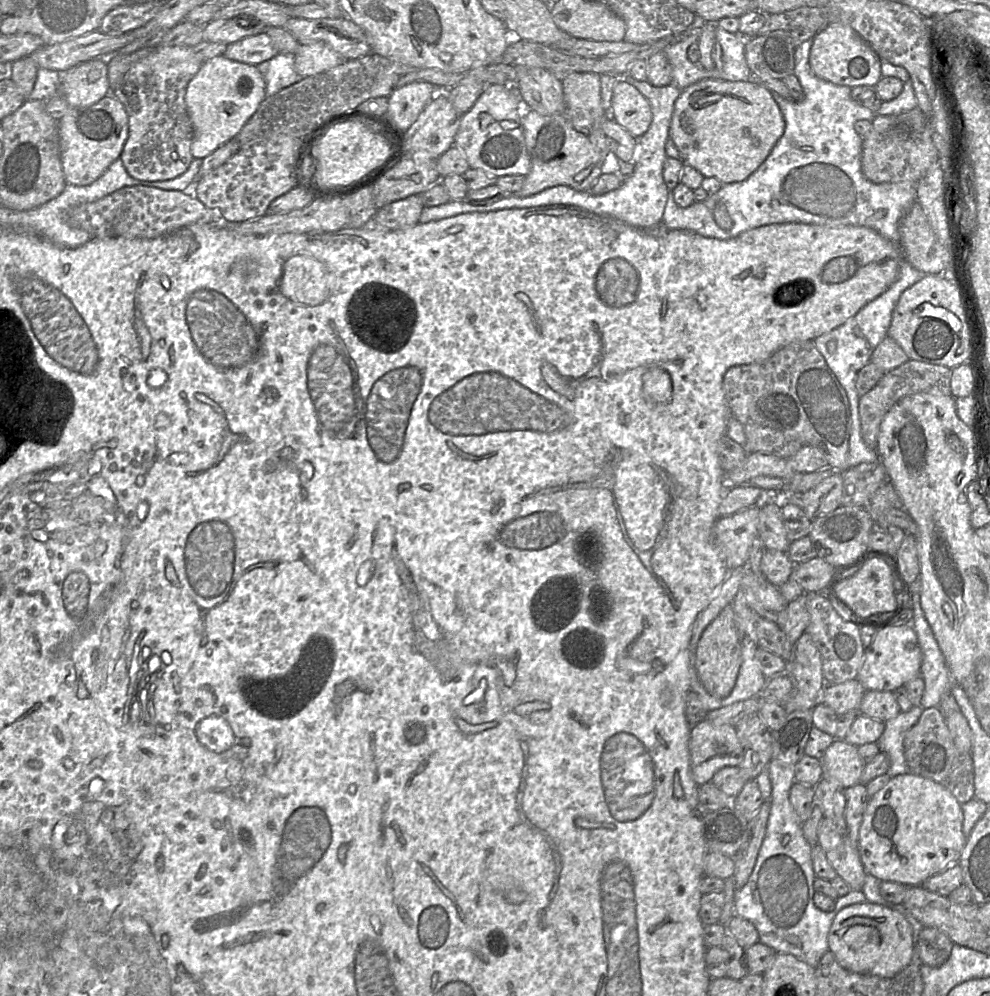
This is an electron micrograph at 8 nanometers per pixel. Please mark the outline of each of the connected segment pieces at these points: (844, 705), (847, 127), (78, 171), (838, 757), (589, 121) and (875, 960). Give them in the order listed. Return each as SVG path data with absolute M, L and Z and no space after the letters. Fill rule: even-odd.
M857 679L841 684L828 684L821 694L821 701L841 715L859 710L866 691L867 689Z
M813 38L804 41L795 50L794 74L798 78L805 97L802 101L794 101L772 92L785 121L785 130L765 161L747 179L722 184L714 194L703 202L695 201L688 207L679 207L674 201L672 190L669 191L664 214L663 225L668 229L688 230L701 236L715 239L730 239L750 229L775 223L804 223L822 226L861 226L878 232L900 248L899 224L902 218L917 201L917 187L913 182L873 183L862 173L862 140L855 131L854 124L858 120L872 120L877 115L851 98L851 87L836 85L817 77L809 63ZM717 203L725 204L732 219L730 229L720 228L712 211Z
M110 92L97 103L83 108L69 107L58 121L62 169L66 183L85 186L98 179L122 153L128 138L128 115Z
M835 739L820 760L824 777L833 777L846 788L861 782L866 764L859 755L858 746L845 739Z
M570 73L561 80L565 100L565 110L560 114L544 116L532 109L522 112L521 124L525 143L531 161L531 169L525 176L520 191L511 195L518 197L530 196L558 185L569 186L577 191L589 191L590 187L602 174L601 167L610 152L606 136L602 129L605 118L610 117L602 105L601 75L597 73Z
M865 901L846 906L837 913L828 933L828 950L848 971L891 978L912 962L913 931L901 913Z

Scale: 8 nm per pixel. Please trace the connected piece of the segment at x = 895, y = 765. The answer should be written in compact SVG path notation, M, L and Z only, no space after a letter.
M913 706L907 712L900 712L895 718L885 722L885 730L879 740L876 742L881 752L886 753L890 759L890 768L887 774L892 778L898 775L910 773L909 767L904 756L904 737L919 720L924 708L922 706Z

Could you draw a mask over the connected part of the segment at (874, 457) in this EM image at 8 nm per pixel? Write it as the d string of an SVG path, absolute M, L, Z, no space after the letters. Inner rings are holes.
M901 252L899 276L897 280L884 293L866 304L845 323L813 340L816 348L824 357L827 365L846 391L848 397L851 415L851 432L848 450L849 467L854 467L862 463L876 462L879 459L877 449L868 447L862 439L861 420L859 415L860 396L856 389L857 373L863 366L868 364L875 348L887 336L894 307L903 291L918 282L924 276L926 276L926 274L914 268L903 258Z

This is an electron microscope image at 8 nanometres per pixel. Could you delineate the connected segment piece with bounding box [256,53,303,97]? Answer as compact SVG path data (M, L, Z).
M278 53L269 60L256 65L266 83L266 97L303 79L295 71L294 63L294 54Z

